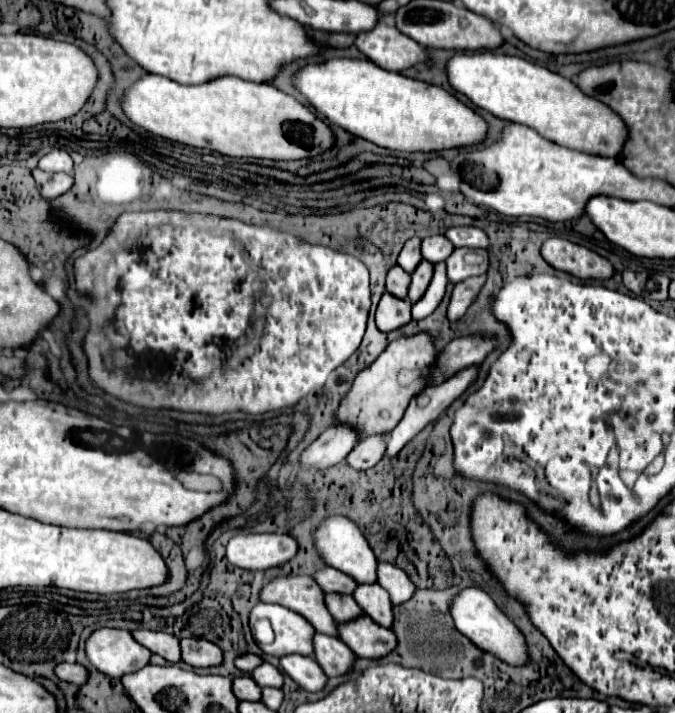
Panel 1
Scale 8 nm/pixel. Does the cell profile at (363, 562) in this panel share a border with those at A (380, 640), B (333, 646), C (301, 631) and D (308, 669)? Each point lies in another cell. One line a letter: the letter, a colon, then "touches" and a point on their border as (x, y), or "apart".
A: apart
B: apart
C: apart
D: apart

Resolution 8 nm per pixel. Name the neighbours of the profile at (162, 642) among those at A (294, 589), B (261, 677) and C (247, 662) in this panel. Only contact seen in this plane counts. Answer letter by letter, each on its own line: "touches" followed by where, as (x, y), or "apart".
A: apart
B: apart
C: apart

